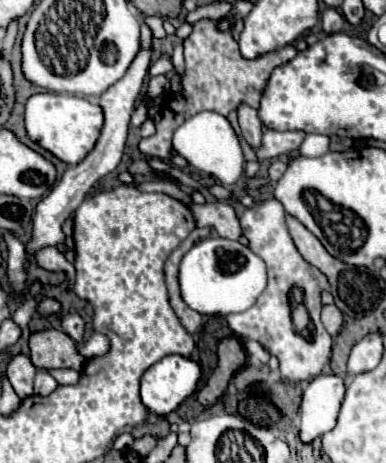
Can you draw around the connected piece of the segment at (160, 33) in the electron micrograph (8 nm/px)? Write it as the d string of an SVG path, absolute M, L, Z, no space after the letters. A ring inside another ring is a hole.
M146 16L146 18L144 18L144 24L152 30L154 38L164 38L164 36L166 36L166 32L164 32L164 28L162 28L162 18L160 18L160 16Z

